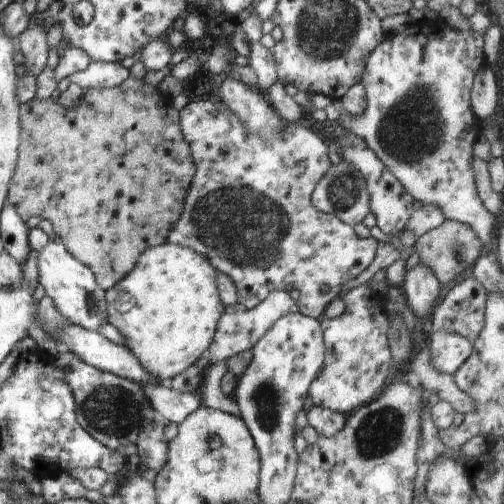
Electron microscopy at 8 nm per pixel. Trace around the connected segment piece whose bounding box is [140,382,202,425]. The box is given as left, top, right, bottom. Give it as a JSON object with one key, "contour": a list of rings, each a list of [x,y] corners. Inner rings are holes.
{"contour":[[[144,383],[140,385],[150,401],[152,408],[165,423],[180,424],[201,404],[199,392],[181,393],[170,388],[167,383]]]}

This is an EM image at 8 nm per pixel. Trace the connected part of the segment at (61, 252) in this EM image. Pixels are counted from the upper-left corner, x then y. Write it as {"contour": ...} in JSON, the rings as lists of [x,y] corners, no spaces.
{"contour":[[[49,240],[37,253],[38,282],[45,294],[72,325],[97,331],[100,325],[107,322],[107,302],[105,290],[99,287],[93,272],[85,264],[78,262],[60,242]]]}

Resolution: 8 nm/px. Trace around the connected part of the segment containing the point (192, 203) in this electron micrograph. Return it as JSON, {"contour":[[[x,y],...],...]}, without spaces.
{"contour":[[[211,101],[188,103],[179,113],[179,125],[184,140],[188,143],[189,149],[191,150],[195,173],[184,201],[182,214],[170,231],[167,241],[184,248],[195,250],[198,254],[206,257],[218,272],[226,274],[236,287],[236,303],[240,303],[248,310],[259,305],[272,291],[290,292],[291,290],[298,290],[300,295],[295,302],[298,311],[307,317],[320,320],[324,316],[328,304],[336,297],[342,295],[342,286],[344,286],[348,280],[356,278],[358,274],[365,271],[368,266],[370,266],[370,263],[374,260],[379,243],[371,236],[360,238],[355,233],[353,226],[344,224],[334,212],[326,214],[325,212],[316,210],[316,207],[312,206],[312,191],[317,187],[319,180],[323,178],[324,173],[332,164],[328,159],[328,147],[326,144],[318,135],[313,133],[312,130],[304,128],[302,125],[299,125],[299,123],[284,124],[280,135],[271,137],[268,141],[263,141],[258,135],[249,134],[245,130],[243,123],[239,118],[236,118],[236,115],[230,109],[226,108],[225,112],[219,112]]]}

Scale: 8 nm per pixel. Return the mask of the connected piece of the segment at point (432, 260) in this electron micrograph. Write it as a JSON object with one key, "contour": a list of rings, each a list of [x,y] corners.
{"contour":[[[445,219],[438,228],[425,232],[417,239],[414,245],[414,258],[428,266],[444,287],[444,284],[448,284],[455,276],[475,264],[484,251],[484,246],[473,228],[458,221]]]}

